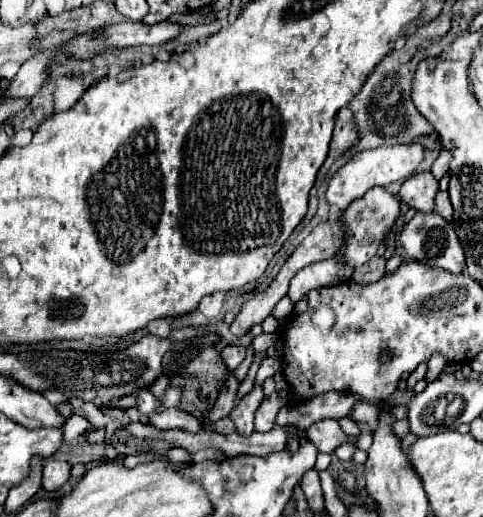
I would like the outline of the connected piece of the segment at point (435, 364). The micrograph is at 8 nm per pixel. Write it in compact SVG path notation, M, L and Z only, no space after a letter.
M434 353L434 355L430 357L430 361L428 361L428 373L426 373L426 379L428 379L428 381L434 381L434 379L438 377L438 373L442 371L444 365L446 365L444 357L440 357L440 353Z

